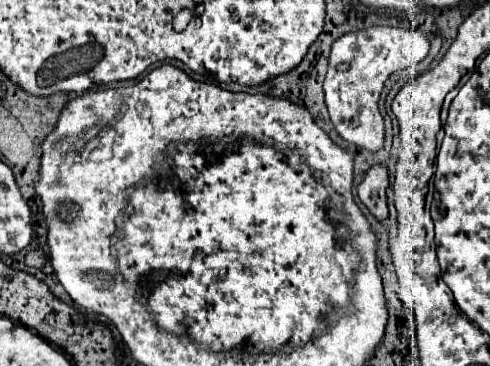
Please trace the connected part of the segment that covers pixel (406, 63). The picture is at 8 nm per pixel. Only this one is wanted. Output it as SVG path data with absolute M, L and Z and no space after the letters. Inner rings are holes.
M368 27L356 33L346 33L334 41L324 93L330 119L344 141L372 153L382 147L384 119L378 111L380 91L392 73L418 65L428 55L428 49L430 43L420 31L400 27Z

